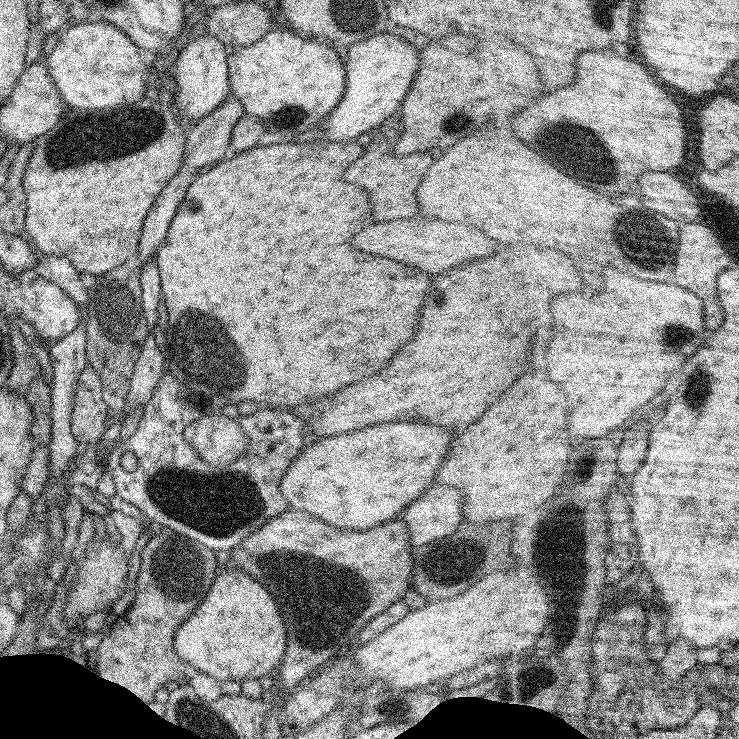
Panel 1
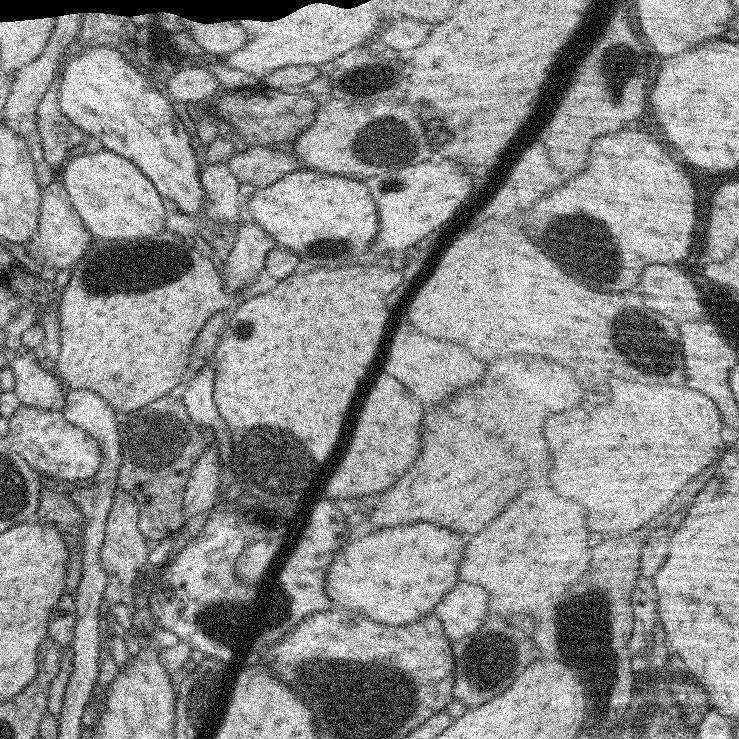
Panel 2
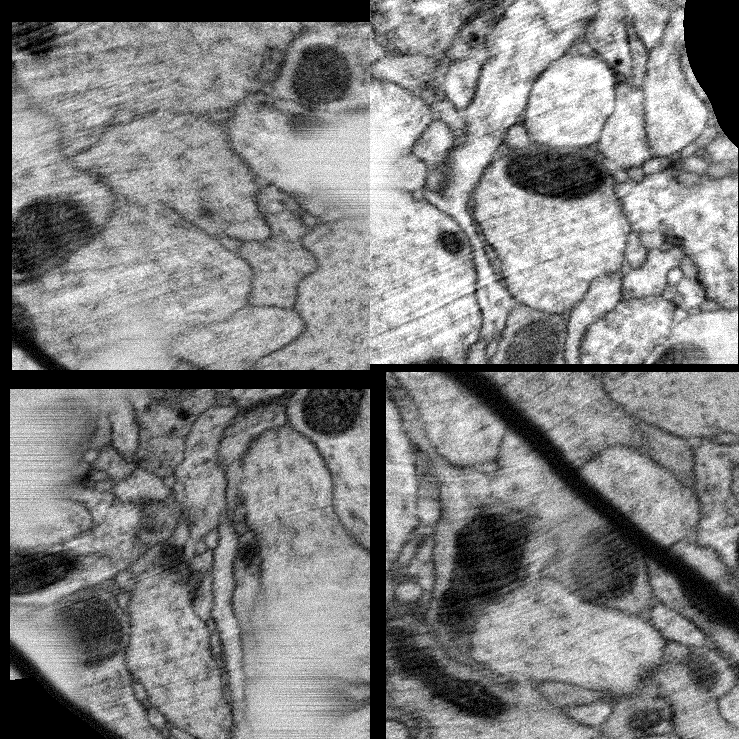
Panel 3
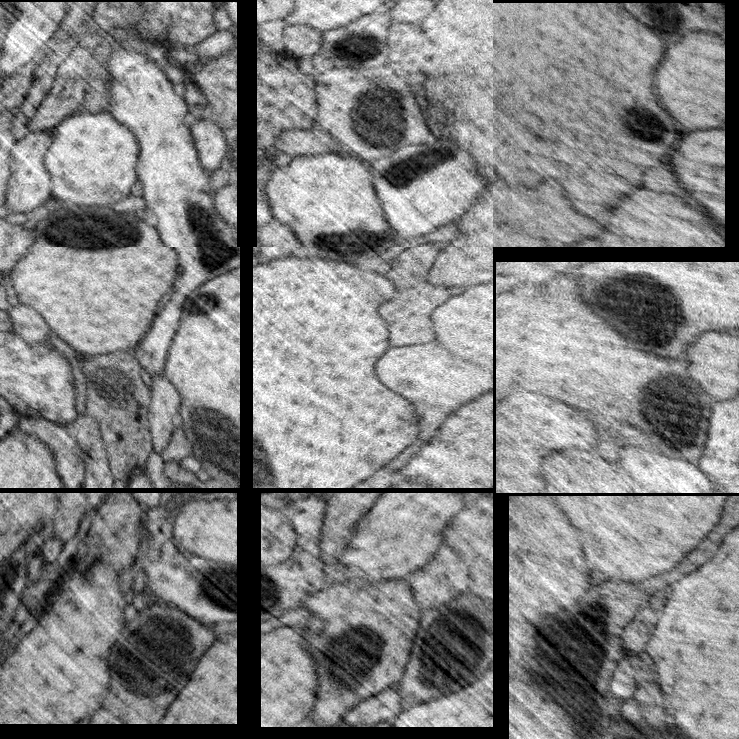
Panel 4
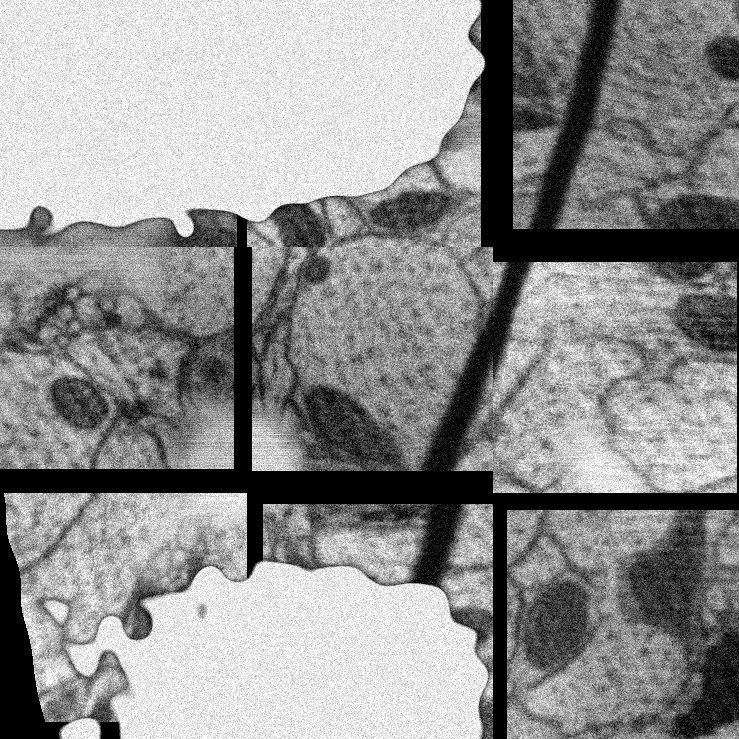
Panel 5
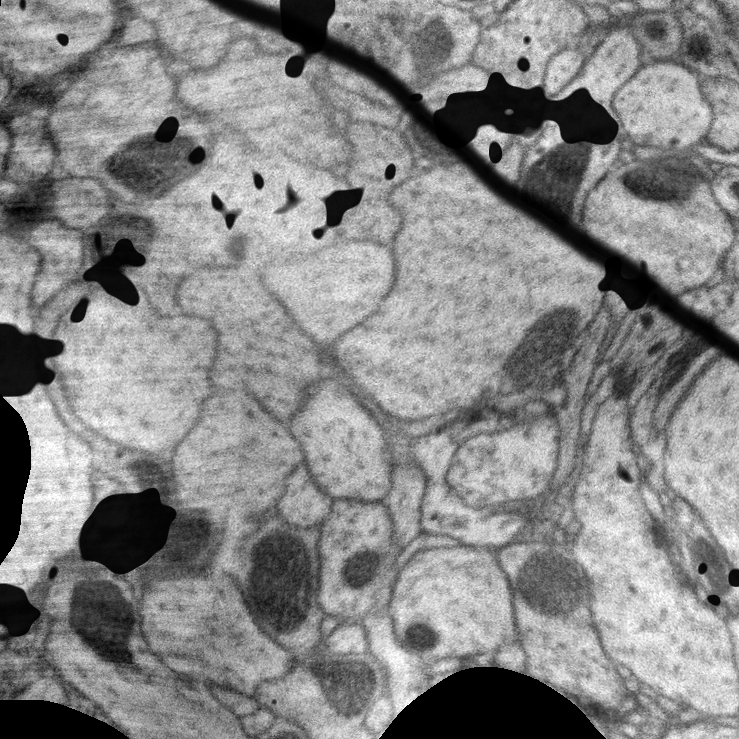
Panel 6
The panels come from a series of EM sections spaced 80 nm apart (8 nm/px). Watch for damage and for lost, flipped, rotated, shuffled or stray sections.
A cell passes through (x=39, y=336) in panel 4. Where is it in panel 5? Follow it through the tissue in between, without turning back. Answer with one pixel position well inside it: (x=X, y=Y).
(x=130, y=314)

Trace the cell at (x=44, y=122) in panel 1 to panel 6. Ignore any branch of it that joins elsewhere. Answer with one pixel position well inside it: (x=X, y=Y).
(x=733, y=110)

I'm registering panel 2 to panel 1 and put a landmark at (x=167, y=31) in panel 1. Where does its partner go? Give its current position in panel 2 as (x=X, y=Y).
(x=177, y=168)

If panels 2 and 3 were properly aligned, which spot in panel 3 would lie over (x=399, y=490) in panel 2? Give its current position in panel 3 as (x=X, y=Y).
(x=635, y=424)

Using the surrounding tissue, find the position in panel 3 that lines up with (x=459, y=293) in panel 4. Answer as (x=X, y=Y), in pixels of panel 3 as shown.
(x=228, y=244)

